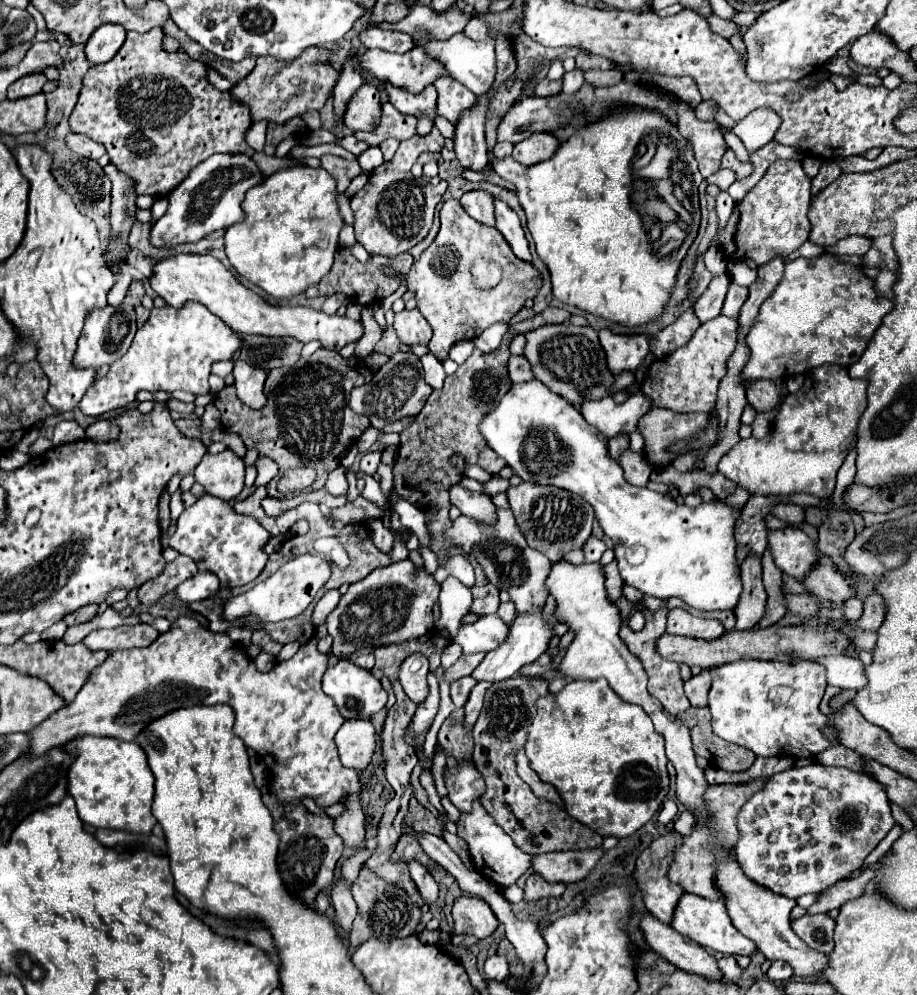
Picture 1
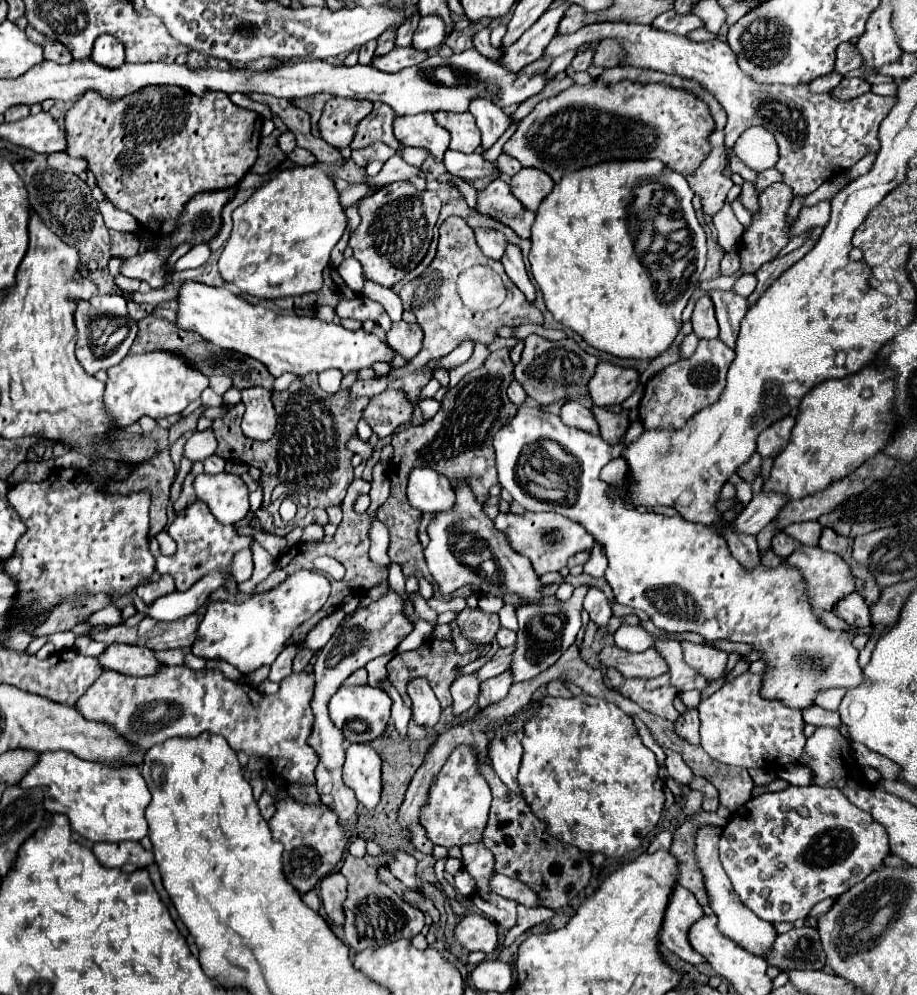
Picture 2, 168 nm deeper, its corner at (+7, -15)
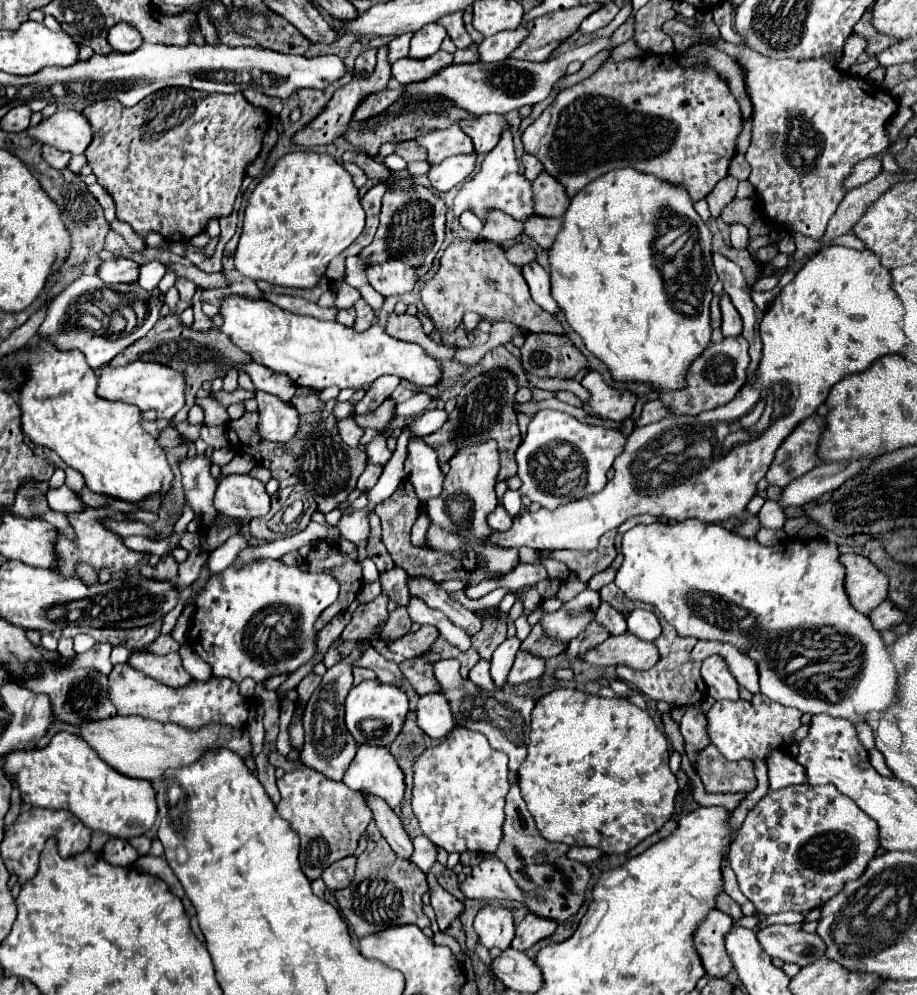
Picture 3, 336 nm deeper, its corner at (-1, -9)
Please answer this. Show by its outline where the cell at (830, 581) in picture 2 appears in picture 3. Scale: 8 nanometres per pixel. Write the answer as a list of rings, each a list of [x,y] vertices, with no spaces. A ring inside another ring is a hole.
[[[845,553],[839,557],[845,567],[845,593],[853,609],[869,613],[873,605],[879,605],[887,597],[887,577],[873,567],[873,563],[857,553]]]

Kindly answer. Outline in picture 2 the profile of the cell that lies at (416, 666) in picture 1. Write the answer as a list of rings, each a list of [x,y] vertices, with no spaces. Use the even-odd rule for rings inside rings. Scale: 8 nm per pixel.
[[[413,679],[407,691],[413,699],[413,721],[417,725],[435,727],[441,717],[441,705],[429,683],[425,679]]]

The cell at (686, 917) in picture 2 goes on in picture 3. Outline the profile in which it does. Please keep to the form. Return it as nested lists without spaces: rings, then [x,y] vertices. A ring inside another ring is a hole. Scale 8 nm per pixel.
[[[715,907],[707,913],[707,917],[693,933],[693,945],[709,977],[725,977],[729,971],[733,971],[731,959],[723,943],[723,937],[731,929],[731,925],[733,925],[731,917]]]

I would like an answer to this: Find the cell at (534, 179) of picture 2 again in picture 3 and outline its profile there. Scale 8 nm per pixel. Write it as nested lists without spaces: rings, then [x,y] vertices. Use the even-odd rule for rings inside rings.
[[[543,171],[535,181],[531,181],[531,191],[535,213],[543,217],[559,217],[569,203],[565,187],[547,171]]]

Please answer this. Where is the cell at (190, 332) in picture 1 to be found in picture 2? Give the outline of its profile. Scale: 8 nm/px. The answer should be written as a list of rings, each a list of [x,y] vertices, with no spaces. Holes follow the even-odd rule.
[[[153,351],[127,355],[119,365],[107,369],[105,387],[105,405],[109,413],[117,419],[119,427],[127,427],[145,415],[153,419],[167,419],[169,415],[181,413],[191,401],[199,399],[203,389],[209,387],[209,379],[203,373],[193,371],[185,359],[165,351]]]

